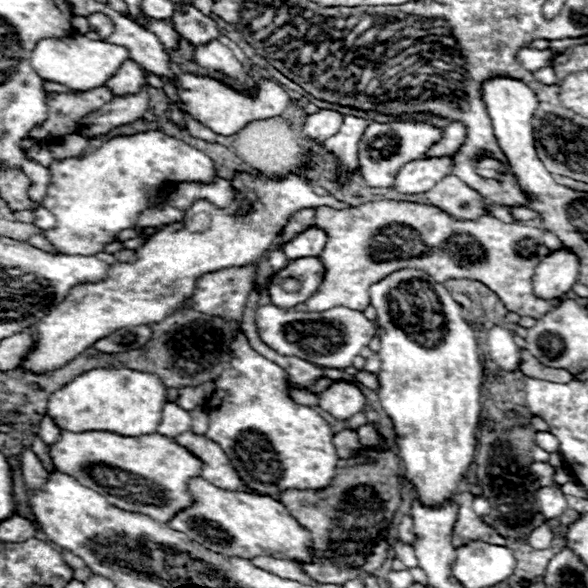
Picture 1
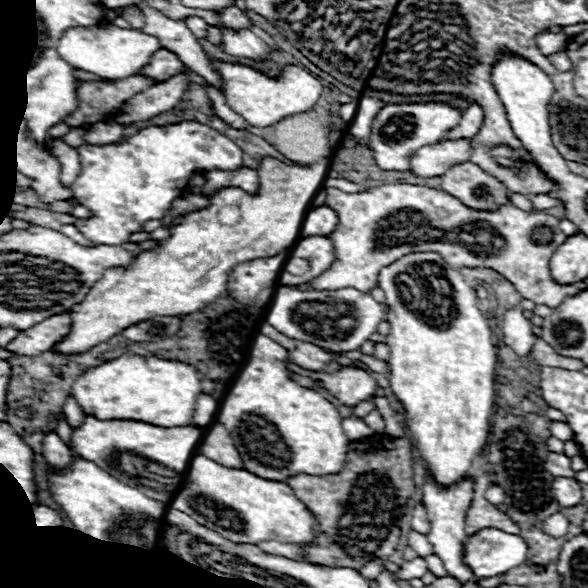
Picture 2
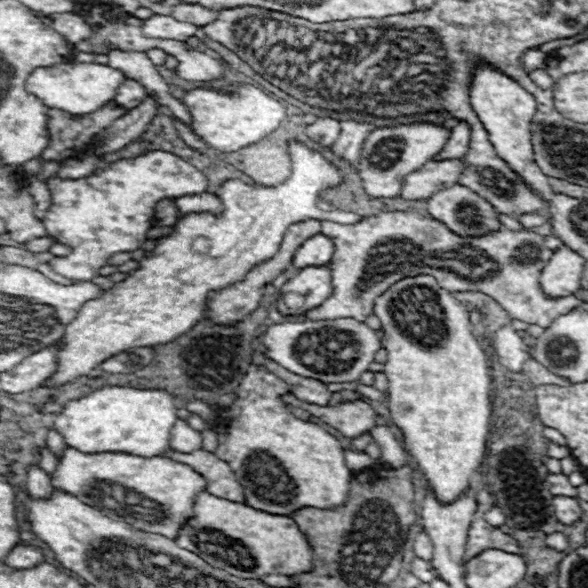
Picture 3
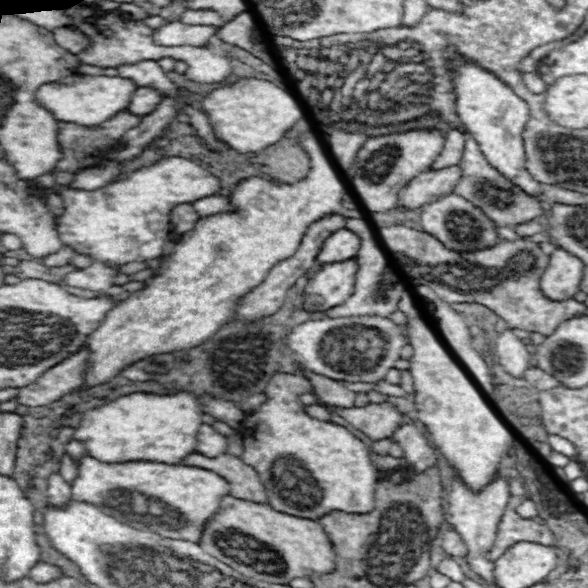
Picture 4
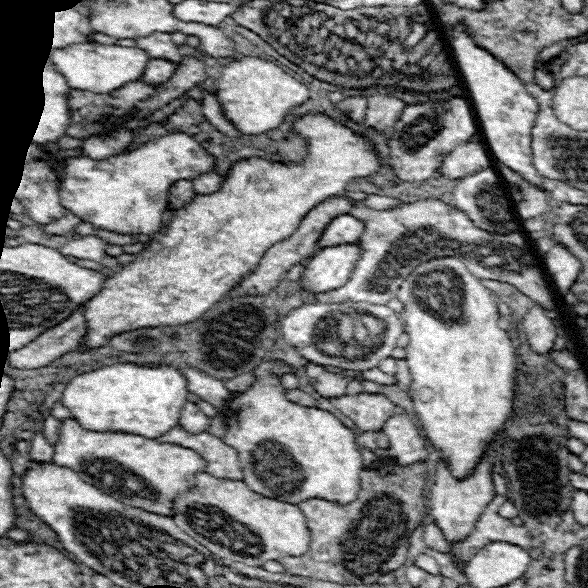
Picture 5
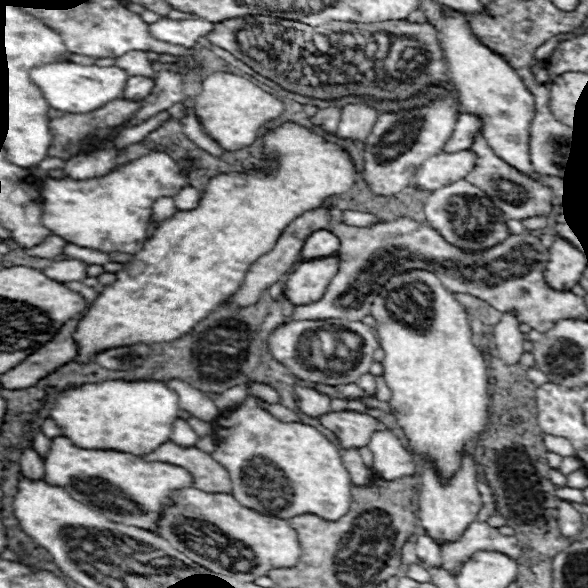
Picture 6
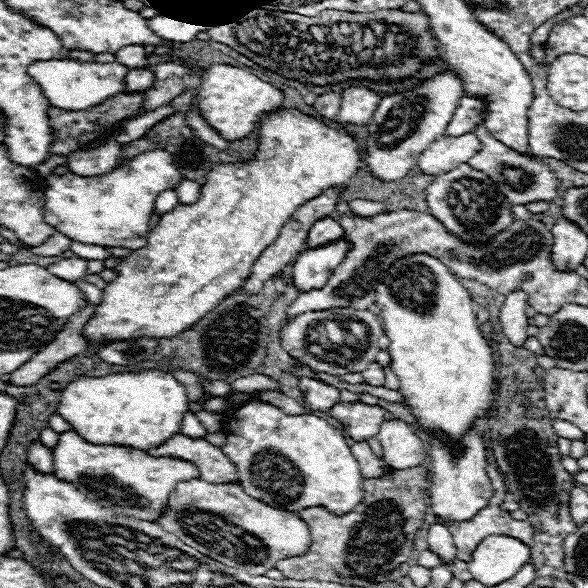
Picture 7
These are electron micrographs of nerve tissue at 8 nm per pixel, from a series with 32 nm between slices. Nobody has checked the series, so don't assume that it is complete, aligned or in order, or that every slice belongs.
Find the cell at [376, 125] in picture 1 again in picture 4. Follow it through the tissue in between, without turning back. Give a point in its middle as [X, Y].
[389, 162]

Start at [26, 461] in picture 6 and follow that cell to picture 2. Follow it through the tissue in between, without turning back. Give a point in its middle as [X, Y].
[56, 452]

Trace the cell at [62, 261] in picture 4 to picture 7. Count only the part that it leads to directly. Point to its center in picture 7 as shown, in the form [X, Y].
[60, 244]

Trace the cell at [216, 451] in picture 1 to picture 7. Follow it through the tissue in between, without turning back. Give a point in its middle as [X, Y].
[214, 466]

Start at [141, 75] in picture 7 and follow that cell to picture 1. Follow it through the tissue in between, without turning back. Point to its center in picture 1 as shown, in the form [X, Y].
[131, 77]

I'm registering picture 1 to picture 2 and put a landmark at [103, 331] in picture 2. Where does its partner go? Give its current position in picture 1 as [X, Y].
[75, 342]

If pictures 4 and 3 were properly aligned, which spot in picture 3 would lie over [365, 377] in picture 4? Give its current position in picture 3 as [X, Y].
[340, 378]

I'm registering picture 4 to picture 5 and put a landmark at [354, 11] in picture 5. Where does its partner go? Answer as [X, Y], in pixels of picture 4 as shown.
[312, 42]

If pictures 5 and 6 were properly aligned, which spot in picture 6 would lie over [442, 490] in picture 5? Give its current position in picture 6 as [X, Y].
[430, 501]

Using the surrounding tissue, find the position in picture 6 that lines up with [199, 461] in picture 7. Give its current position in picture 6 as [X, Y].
[189, 468]

